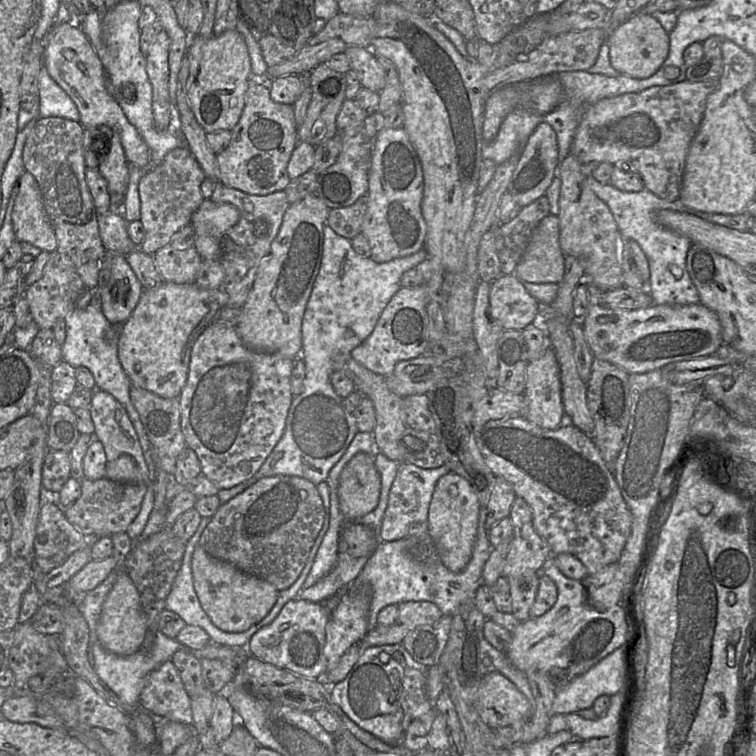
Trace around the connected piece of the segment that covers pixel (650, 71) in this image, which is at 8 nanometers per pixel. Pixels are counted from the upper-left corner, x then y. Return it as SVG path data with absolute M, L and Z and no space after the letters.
M641 11L610 31L607 43L612 67L620 74L635 79L646 79L654 75L668 57L670 48L669 33L652 15Z

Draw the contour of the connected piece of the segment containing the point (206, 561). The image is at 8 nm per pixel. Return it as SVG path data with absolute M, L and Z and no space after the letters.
M202 547L194 549L191 570L197 598L204 612L219 630L242 633L260 622L275 604L278 592L270 583L246 574L232 564L210 556Z

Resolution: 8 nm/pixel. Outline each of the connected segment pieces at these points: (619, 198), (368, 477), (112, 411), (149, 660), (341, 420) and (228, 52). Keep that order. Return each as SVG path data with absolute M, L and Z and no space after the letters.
M588 176L587 183L596 196L610 209L622 238L636 241L643 250L650 270L647 290L653 299L652 305L674 306L700 303L698 291L690 278L686 266L687 253L692 242L687 237L660 226L655 221L655 214L659 210L669 209L685 212L730 229L742 232L750 231L744 214L725 215L696 211L686 207L680 200L667 201L647 189L643 189L640 192L620 191L610 183L602 184L598 182L593 176Z
M358 452L343 468L338 486L340 510L345 521L357 521L378 504L381 478L372 454Z
M96 389L92 393L89 410L95 427L94 437L103 444L107 463L128 454L138 466L140 481L148 483L144 454L126 409L111 394Z
M157 631L150 648L141 648L134 654L119 656L107 651L97 637L92 649L90 649L88 641L88 661L93 665L98 677L118 696L120 701L128 705L138 705L147 676L162 663L171 660L174 653L181 647L184 646L176 639L171 639Z
M325 224L321 263L302 319L302 352L300 357L305 363L303 390L292 399L281 438L259 470L249 480L242 482L246 484L246 488L261 478L275 475L298 476L315 485L326 481L330 470L339 461L358 432L353 413L348 411L344 398L336 393L330 381L332 372L336 370L336 360L339 365L339 357L350 354L352 349L371 334L382 311L401 288L402 274L415 268L427 257L425 248L422 248L414 254L377 263L370 257L359 256L353 250L351 240L338 235Z
M236 29L219 36L204 38L190 35L188 101L191 110L206 133L232 131L242 115L245 96L251 79L251 60L243 36Z

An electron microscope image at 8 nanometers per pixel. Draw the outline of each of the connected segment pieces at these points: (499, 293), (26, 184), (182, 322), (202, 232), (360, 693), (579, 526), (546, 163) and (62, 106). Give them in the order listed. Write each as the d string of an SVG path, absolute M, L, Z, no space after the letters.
M501 274L491 282L489 305L491 316L501 324L504 331L522 331L540 318L540 303L515 274Z
M27 171L19 180L12 221L17 241L28 242L50 253L57 249L57 238L42 193L34 176Z
M163 281L156 288L143 290L132 315L121 325L118 342L118 358L131 384L163 398L179 397L187 380L192 346L199 335L216 320L227 301L228 296L222 287L204 290L195 282L175 284Z
M205 198L191 217L195 232L194 247L202 260L219 259L222 239L237 223L238 210L230 204L219 204Z
M401 644L369 647L362 651L347 676L330 687L331 698L361 729L389 745L401 745L411 722L401 705L406 668L418 670L427 677L429 667L415 661Z
M510 416L510 417L506 417L506 418L499 419L499 420L488 421L480 429L472 429L471 436L470 436L470 451L471 451L472 455L474 456L474 458L475 459L480 459L482 461L482 463L496 477L501 477L501 478L505 479L511 485L511 487L513 488L516 496L523 498L527 502L527 504L529 505L529 507L532 510L533 526L534 526L536 532L538 533L538 535L540 535L547 542L547 544L549 545L552 555L557 555L557 554L560 554L560 553L568 553L568 554L571 554L571 555L575 556L586 567L586 569L588 571L588 574L595 574L595 573L599 572L600 570L602 570L607 565L609 565L611 563L614 563L614 562L617 562L619 560L619 557L620 557L620 555L621 555L621 553L623 551L623 548L624 548L624 546L626 544L626 541L627 541L629 535L630 535L631 525L632 525L632 516L631 516L630 510L626 506L626 504L625 504L625 502L624 502L624 500L623 500L623 498L622 498L622 496L621 496L621 494L619 492L619 489L618 489L617 483L615 481L615 478L614 478L612 470L605 463L602 455L600 454L598 448L594 444L591 436L583 433L582 431L580 431L578 428L574 427L570 423L563 423L562 425L560 425L556 429L548 430L548 429L543 429L543 428L535 425L534 423L531 423L524 416Z
M542 122L529 136L520 151L519 162L510 180L508 193L521 208L528 206L545 195L553 179L558 175L559 165L556 133L548 123Z
M45 62L39 75L40 117L62 117L79 122L79 111L69 95L49 75Z

